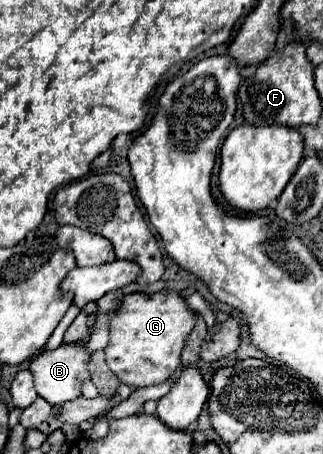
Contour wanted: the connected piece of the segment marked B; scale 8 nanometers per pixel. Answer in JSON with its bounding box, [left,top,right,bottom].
[30,343,92,405]

